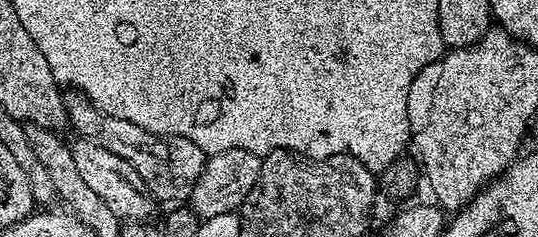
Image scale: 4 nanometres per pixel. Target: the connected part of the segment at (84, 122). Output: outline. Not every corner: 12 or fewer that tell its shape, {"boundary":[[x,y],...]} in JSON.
{"boundary":[[63,97],[76,133],[123,156],[158,203],[189,198],[207,157],[105,114]]}

